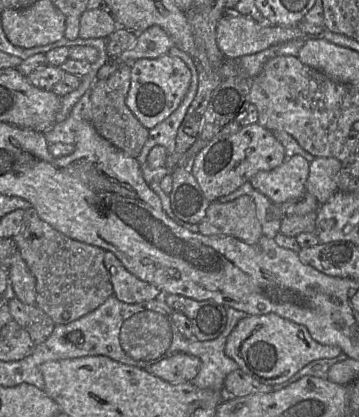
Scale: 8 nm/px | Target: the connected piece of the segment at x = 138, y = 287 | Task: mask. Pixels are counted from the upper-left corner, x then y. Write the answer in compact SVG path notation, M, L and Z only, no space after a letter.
M106 250L104 264L110 274L114 295L126 303L139 303L163 295L156 285L129 272L116 255Z

